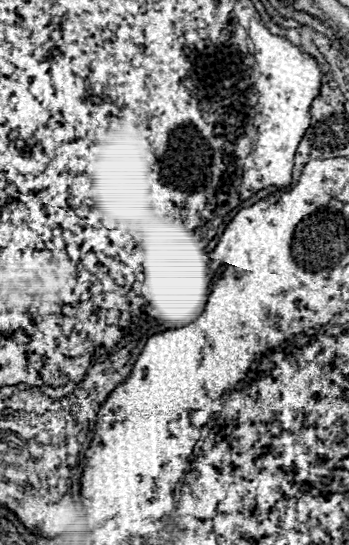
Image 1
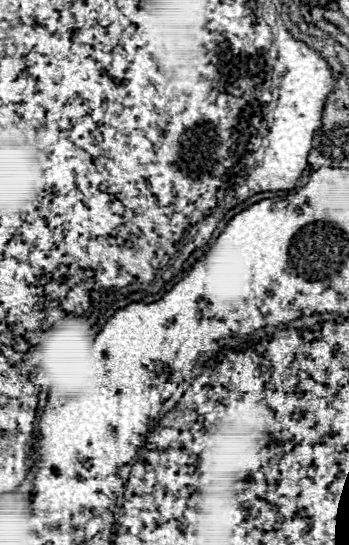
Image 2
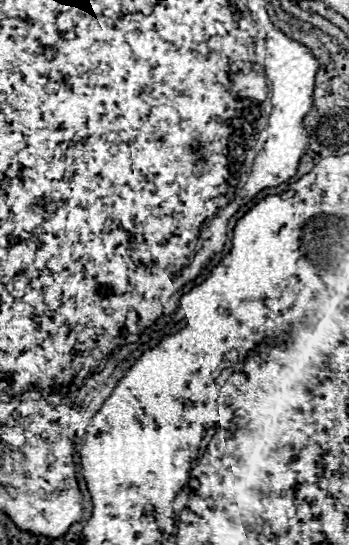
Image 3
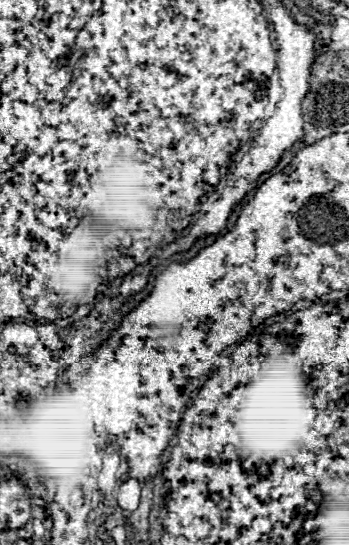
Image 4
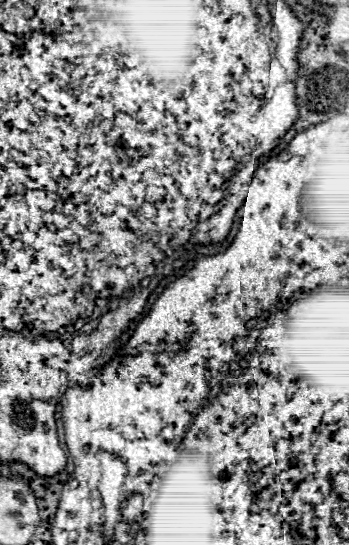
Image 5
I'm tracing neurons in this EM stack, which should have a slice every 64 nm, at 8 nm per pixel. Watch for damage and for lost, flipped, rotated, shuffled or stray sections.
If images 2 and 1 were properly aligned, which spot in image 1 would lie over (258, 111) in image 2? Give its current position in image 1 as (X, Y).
(242, 113)

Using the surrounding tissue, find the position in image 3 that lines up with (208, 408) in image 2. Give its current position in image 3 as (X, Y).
(241, 407)

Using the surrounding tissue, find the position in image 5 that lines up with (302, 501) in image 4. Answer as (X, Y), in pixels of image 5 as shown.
(302, 485)

